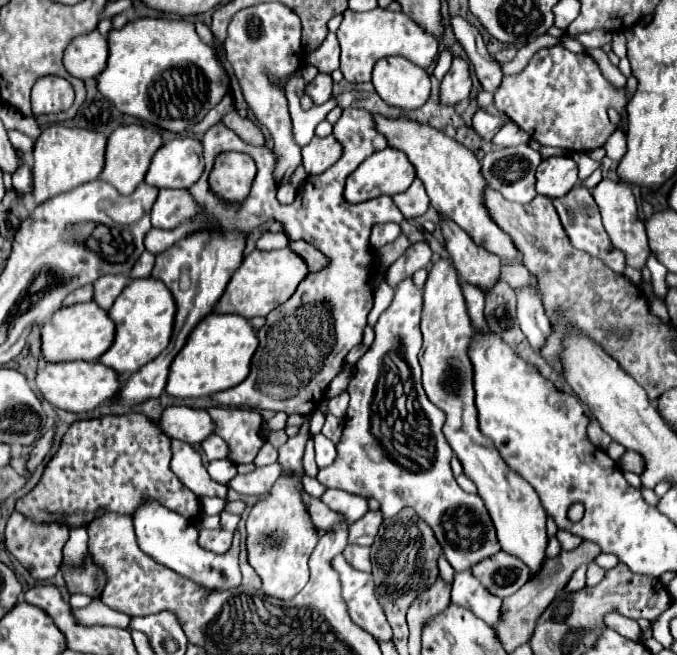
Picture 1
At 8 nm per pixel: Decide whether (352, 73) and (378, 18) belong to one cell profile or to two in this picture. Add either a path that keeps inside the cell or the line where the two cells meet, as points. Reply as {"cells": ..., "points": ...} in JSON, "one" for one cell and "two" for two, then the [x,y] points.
{"cells":"one","points":[[359,65]]}

